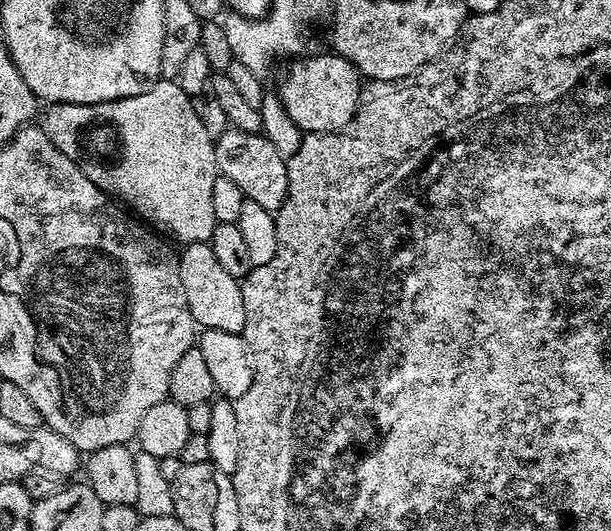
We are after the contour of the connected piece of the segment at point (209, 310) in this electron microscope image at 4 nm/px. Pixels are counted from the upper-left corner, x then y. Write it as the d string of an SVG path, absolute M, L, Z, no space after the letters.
M191 242L181 251L180 284L184 284L184 296L199 327L220 332L241 334L244 328L244 296L239 279L228 276L228 271L216 260L216 252L205 242Z

